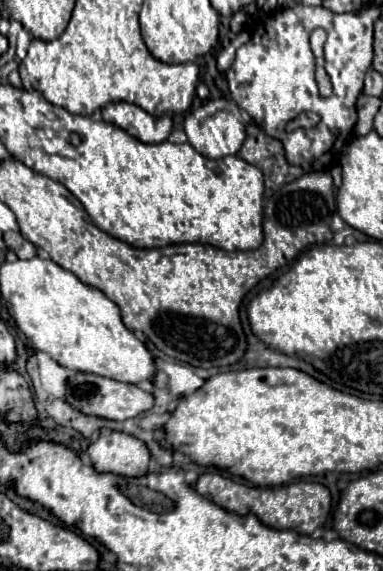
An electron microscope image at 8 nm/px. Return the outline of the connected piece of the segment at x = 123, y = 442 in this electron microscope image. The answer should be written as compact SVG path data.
M109 432L107 436L99 436L99 440L89 446L87 454L91 456L97 472L111 472L127 478L149 474L151 456L147 446L125 432Z

